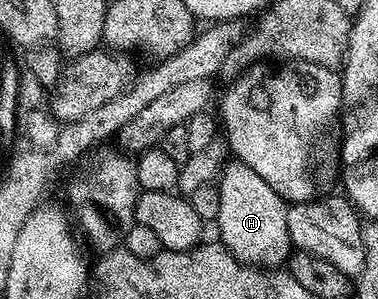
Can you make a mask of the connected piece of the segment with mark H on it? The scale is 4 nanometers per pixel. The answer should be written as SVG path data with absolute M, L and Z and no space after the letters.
M238 159L228 160L224 165L217 188L221 199L218 240L222 245L244 265L268 271L282 266L293 252L287 222L288 202L257 175L253 167Z

